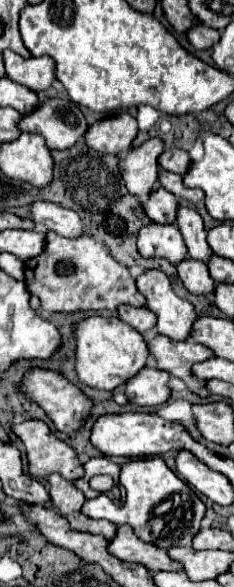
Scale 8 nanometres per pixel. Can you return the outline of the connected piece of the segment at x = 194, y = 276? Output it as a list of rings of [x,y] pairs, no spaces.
[[[184,260],[176,266],[178,278],[182,280],[184,288],[192,294],[212,294],[216,284],[208,274],[208,268],[204,262],[196,260]]]

